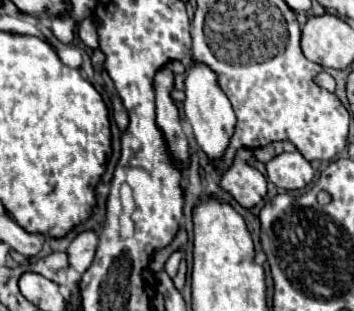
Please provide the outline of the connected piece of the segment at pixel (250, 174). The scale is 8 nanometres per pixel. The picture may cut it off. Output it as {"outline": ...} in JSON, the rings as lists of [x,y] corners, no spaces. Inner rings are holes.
{"outline":[[[239,149],[221,179],[221,187],[229,191],[245,209],[257,205],[267,193],[265,175],[247,163],[247,156],[253,156],[253,152],[252,149]]]}

